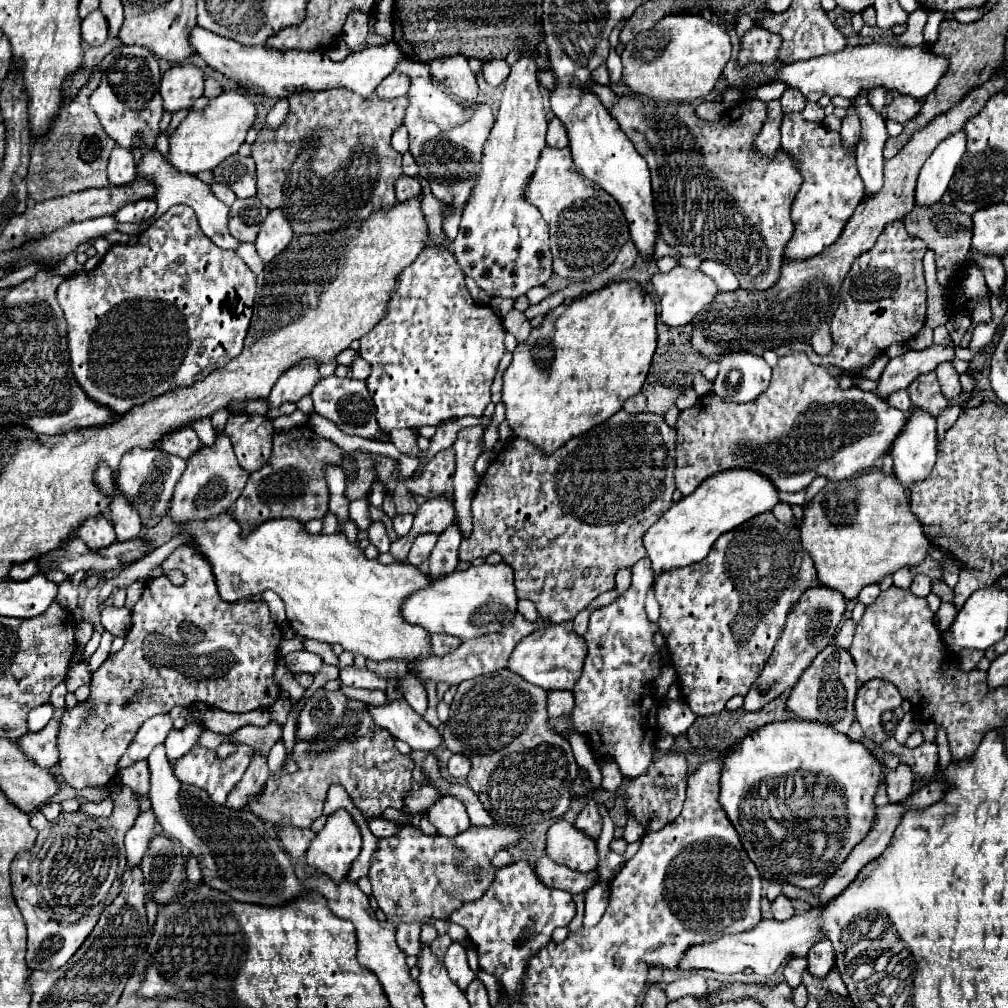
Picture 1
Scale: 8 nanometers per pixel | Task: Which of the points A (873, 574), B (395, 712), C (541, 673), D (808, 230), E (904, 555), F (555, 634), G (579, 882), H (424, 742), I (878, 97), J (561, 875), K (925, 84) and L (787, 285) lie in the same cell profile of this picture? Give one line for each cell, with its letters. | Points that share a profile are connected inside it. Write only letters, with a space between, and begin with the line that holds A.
A E
B H
C F
D
G J
I
K
L

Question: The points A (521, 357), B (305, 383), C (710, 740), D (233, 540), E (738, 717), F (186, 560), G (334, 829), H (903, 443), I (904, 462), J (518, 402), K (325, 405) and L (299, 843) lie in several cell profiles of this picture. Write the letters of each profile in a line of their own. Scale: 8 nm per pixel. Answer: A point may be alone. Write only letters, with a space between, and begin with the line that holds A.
A J
B
C E
D
F
G
H I
K
L

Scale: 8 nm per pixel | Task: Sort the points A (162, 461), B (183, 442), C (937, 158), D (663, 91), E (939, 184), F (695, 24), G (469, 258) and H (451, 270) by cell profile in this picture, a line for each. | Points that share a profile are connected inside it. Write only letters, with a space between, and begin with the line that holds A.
A
B
C E
D F
G
H

